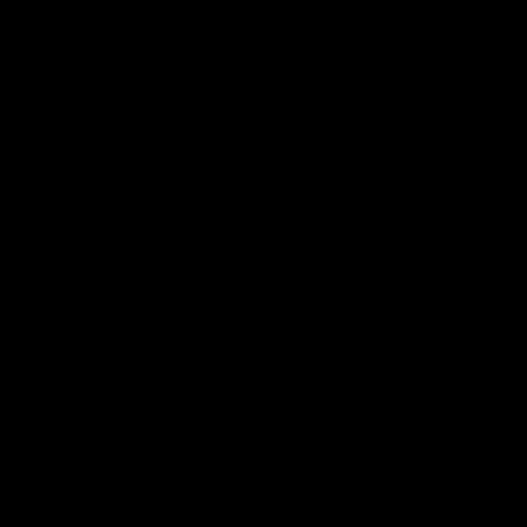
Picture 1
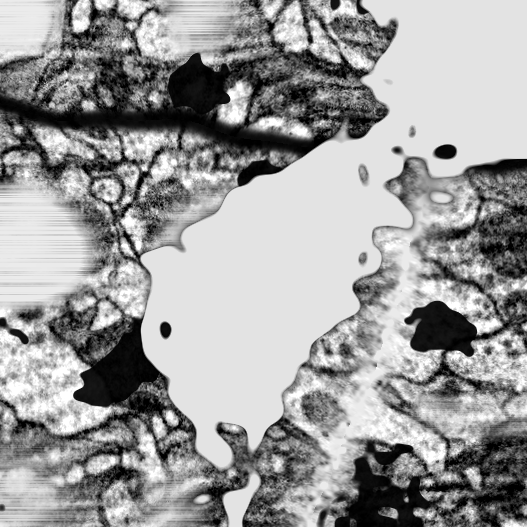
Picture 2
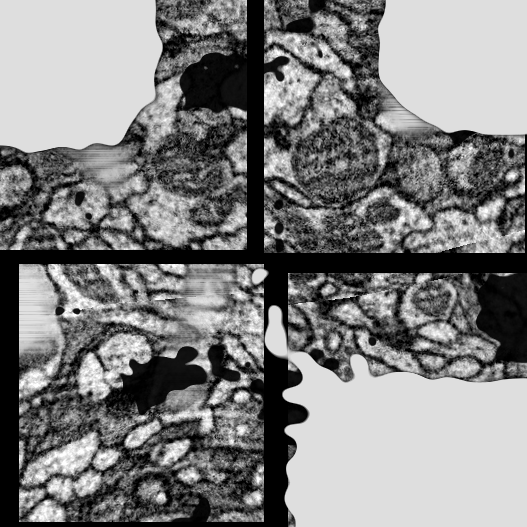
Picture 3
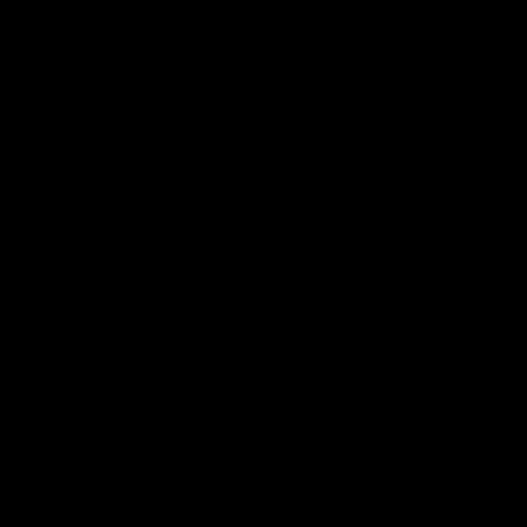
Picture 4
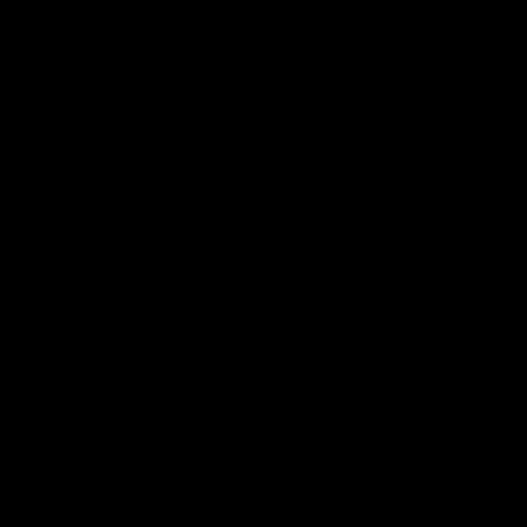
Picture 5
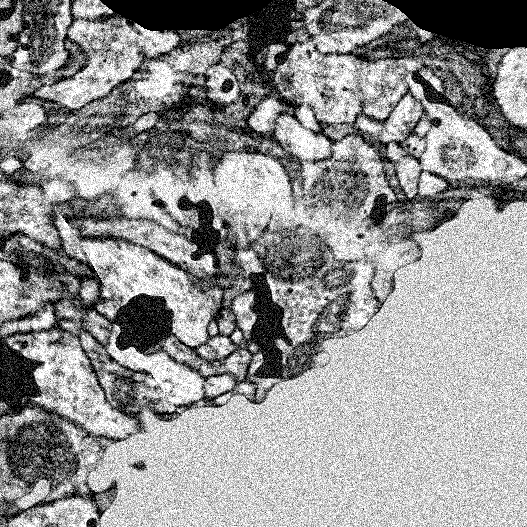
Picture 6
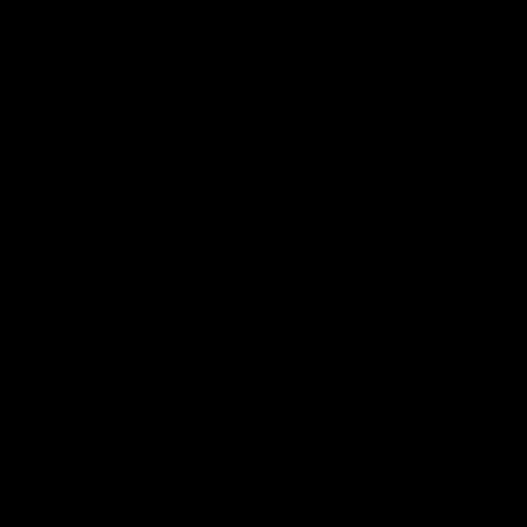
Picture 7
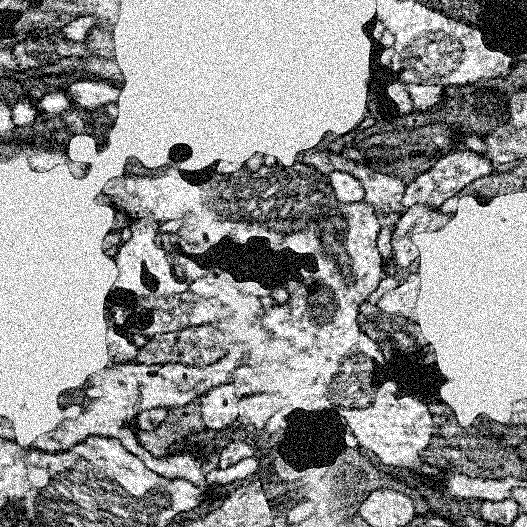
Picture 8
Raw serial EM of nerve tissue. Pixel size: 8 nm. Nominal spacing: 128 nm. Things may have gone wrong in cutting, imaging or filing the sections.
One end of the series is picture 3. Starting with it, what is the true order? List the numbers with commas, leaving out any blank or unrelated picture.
3, 8, 6, 2

